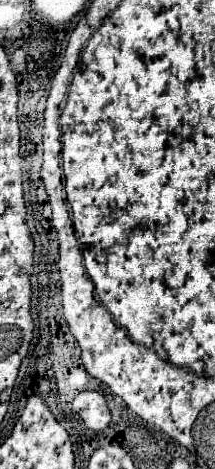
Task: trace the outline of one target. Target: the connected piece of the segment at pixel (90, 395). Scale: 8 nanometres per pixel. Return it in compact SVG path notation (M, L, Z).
M96 391L78 393L72 401L72 409L80 415L86 427L96 433L104 431L110 425L110 409L102 393L96 393Z

